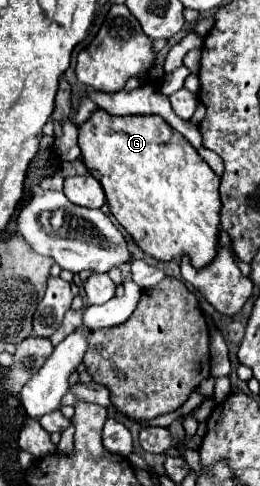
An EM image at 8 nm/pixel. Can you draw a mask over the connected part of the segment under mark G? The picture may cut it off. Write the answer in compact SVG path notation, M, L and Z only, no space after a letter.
M96 109L82 125L78 125L78 145L82 149L82 161L88 167L90 175L96 177L106 193L106 203L110 207L110 213L118 219L118 223L134 237L134 241L140 245L140 249L148 255L152 255L158 261L172 261L174 257L180 255L188 255L192 265L196 269L208 265L212 261L212 257L216 255L216 245L218 245L218 231L220 231L220 195L218 195L218 175L208 167L208 163L198 155L198 151L180 135L176 133L172 127L168 127L168 123L160 117L160 115L110 115L104 109Z

